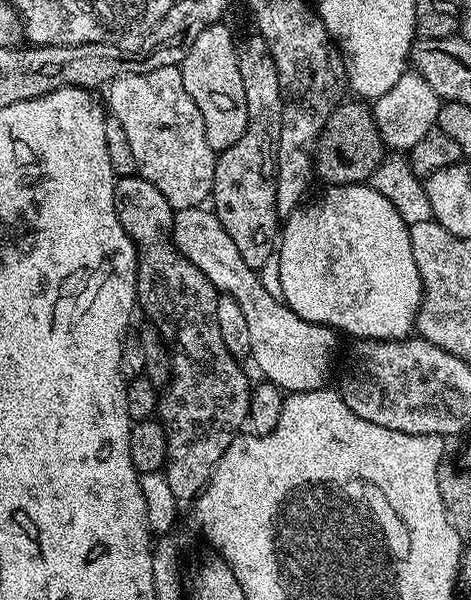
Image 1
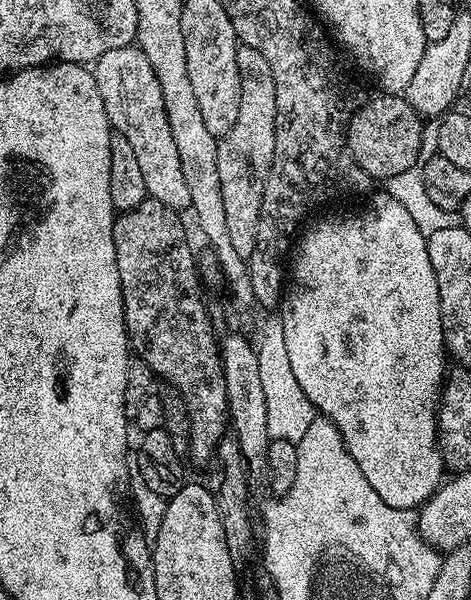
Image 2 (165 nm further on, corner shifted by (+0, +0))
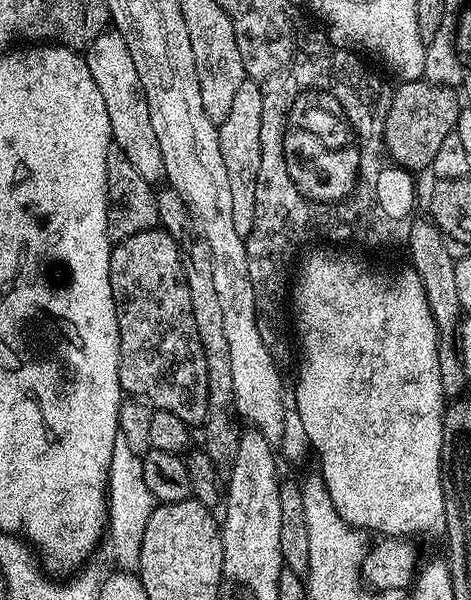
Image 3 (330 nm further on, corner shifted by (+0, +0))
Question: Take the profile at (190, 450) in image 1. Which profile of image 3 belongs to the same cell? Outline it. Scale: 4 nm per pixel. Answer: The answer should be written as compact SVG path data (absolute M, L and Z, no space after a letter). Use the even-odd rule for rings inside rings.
M157 226L119 241L110 254L110 290L116 304L120 339L118 382L121 393L139 398L151 404L153 409L178 414L178 418L190 426L203 425L208 401L206 358L194 324L190 290L187 288L176 238Z

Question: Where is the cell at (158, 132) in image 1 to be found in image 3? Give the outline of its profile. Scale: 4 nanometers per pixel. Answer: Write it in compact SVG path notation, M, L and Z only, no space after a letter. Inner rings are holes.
M105 30L92 39L86 48L86 59L94 82L98 82L98 91L102 93L102 102L106 102L106 114L110 114L110 130L113 141L120 147L122 154L130 158L130 166L150 182L164 180L164 163L158 150L158 138L154 135L154 126L150 126L150 106L134 70L134 58L126 46L126 38L115 30Z

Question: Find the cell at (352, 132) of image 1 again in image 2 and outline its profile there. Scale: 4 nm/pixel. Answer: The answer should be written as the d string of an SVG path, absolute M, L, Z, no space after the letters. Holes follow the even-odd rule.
M376 94L373 100L365 104L363 101L352 115L348 124L348 149L354 162L358 162L373 181L387 182L394 178L394 174L417 167L421 159L420 147L424 144L424 124L425 121L403 95Z

